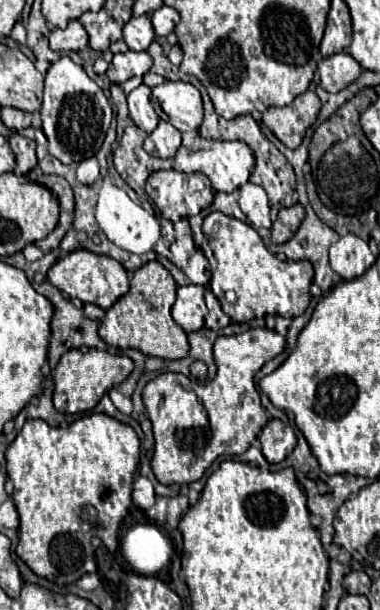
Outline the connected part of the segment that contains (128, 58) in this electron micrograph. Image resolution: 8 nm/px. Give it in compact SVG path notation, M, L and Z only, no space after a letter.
M124 52L124 54L114 54L110 68L108 68L108 78L114 84L124 84L132 76L144 76L152 66L152 58L148 52Z

